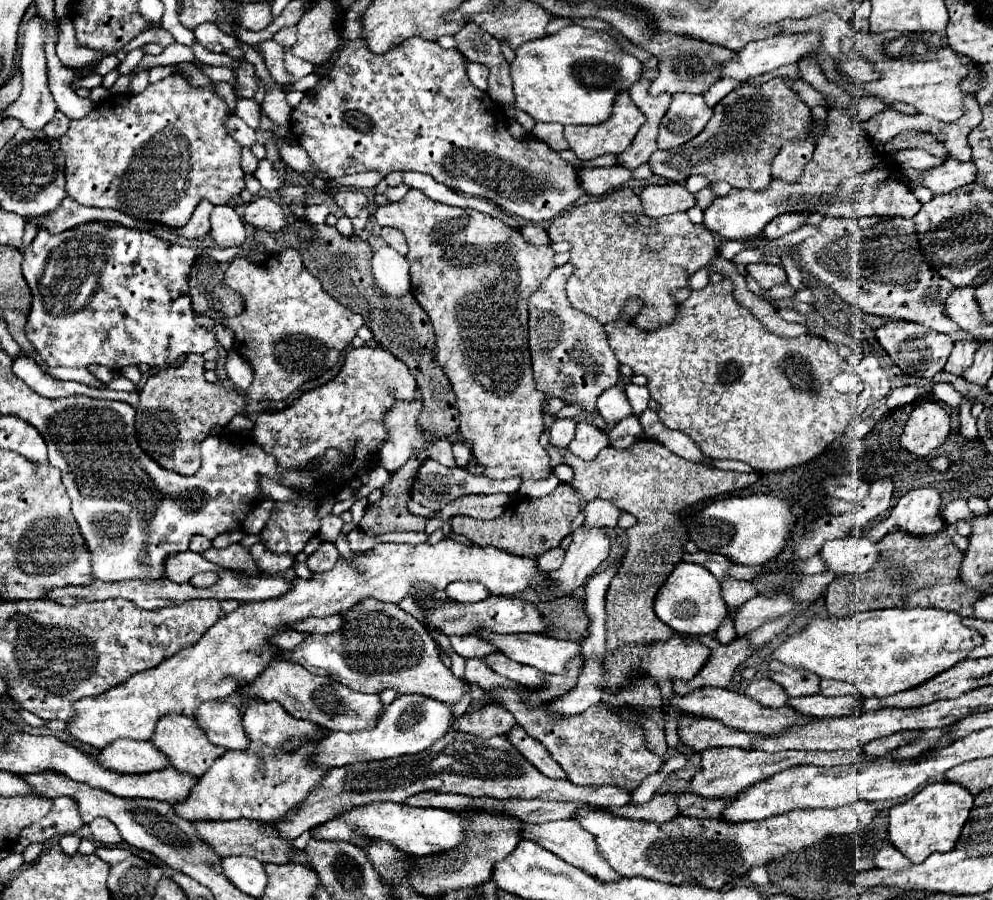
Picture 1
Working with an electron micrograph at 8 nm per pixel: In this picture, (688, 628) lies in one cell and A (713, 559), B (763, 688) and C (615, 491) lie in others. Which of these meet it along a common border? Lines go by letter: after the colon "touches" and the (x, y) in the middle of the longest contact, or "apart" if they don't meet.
A: touches (704, 568)
B: apart
C: touches (654, 599)

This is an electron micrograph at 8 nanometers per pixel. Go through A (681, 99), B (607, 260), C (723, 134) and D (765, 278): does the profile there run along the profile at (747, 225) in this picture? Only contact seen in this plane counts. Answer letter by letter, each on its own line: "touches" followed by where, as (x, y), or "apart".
A: apart
B: touches (709, 229)
C: touches (752, 189)
D: apart

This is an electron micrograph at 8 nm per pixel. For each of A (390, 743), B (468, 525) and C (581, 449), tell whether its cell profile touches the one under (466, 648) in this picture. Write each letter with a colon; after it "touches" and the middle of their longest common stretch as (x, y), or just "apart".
A: apart
B: apart
C: apart

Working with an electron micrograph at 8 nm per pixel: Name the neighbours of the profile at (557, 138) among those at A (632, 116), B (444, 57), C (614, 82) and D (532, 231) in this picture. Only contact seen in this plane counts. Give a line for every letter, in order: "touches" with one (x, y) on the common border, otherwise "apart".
A: touches (565, 138)
B: touches (548, 145)
C: touches (551, 121)
D: apart

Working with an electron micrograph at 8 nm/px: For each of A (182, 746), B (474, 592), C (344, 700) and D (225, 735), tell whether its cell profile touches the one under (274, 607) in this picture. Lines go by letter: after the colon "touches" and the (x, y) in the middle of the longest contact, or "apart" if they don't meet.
A: touches (164, 715)
B: touches (470, 581)
C: touches (256, 677)
D: touches (208, 701)

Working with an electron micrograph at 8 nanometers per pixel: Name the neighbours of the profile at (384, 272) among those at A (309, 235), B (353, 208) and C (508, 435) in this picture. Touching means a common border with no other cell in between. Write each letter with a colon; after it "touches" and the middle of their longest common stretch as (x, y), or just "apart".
A: touches (379, 286)
B: apart
C: touches (409, 273)

